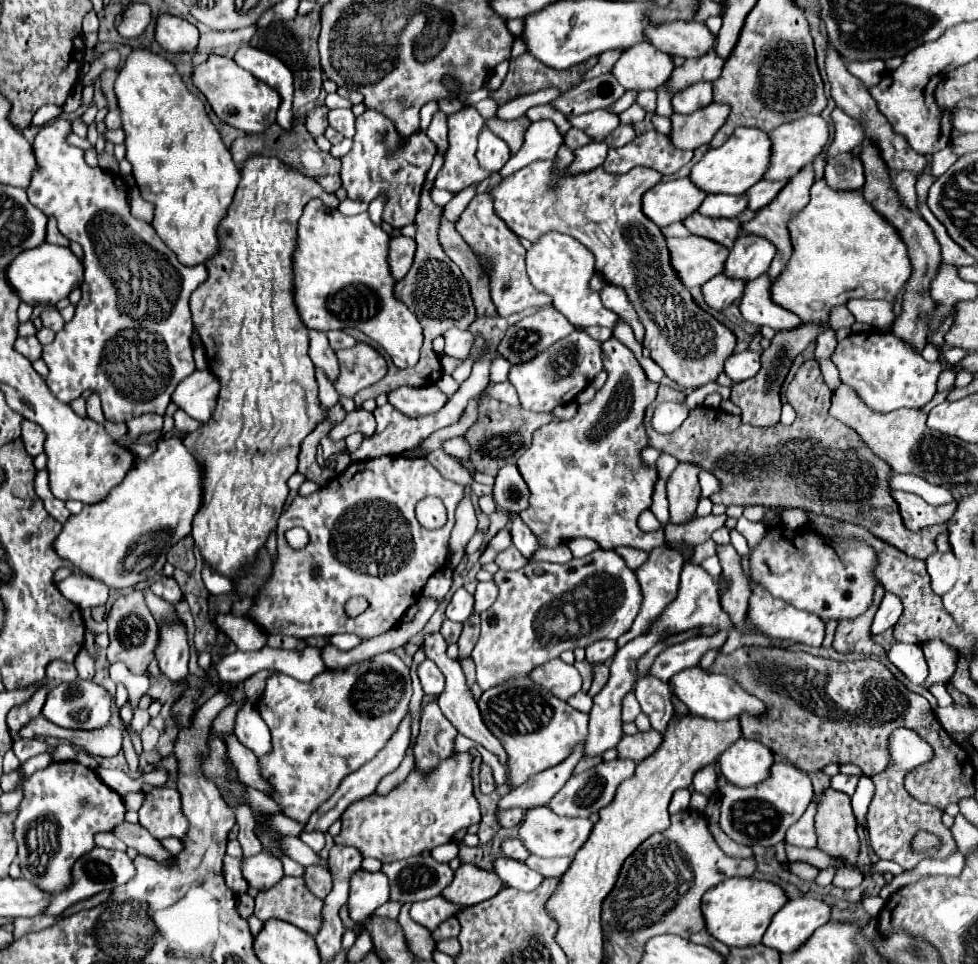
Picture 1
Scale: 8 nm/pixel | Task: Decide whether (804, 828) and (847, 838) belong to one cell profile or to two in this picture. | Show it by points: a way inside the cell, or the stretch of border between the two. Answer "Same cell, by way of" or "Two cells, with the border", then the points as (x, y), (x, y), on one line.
Two cells, with the border (816, 847), (817, 839), (816, 832), (814, 831), (814, 817), (816, 814), (816, 807), (820, 802), (820, 797)

